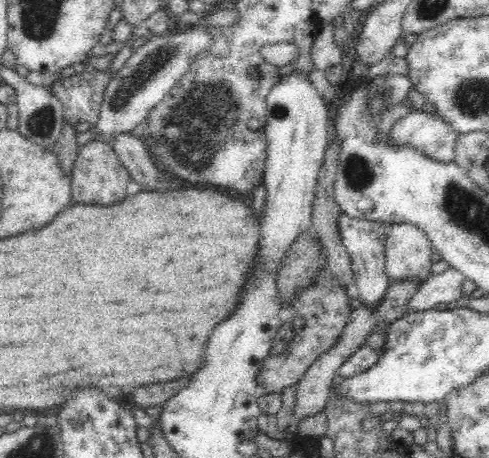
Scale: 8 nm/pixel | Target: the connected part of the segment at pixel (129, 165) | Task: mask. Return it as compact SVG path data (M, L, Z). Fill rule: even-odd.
M120 132L106 142L113 147L122 166L143 190L161 192L172 188L168 178L163 176L161 179L162 173L154 165L140 138L130 132Z

